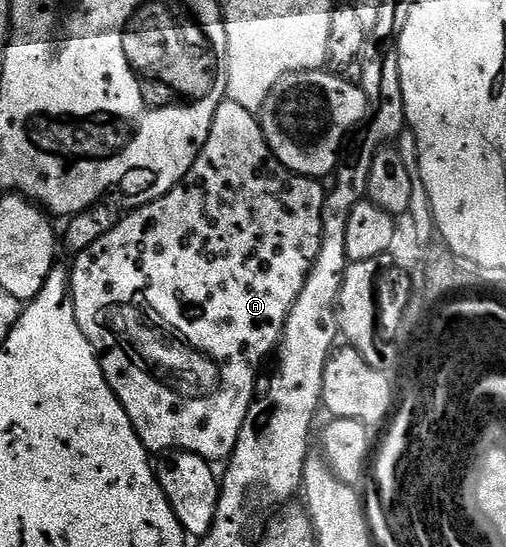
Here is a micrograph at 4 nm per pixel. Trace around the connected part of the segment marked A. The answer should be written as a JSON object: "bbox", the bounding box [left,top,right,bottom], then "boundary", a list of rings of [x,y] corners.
{"bbox":[69,97,326,461],"boundary":[[[227,97],[216,109],[208,141],[194,158],[192,169],[188,169],[181,183],[177,183],[160,198],[135,206],[131,215],[123,214],[118,224],[108,233],[104,233],[100,241],[88,245],[88,249],[73,256],[74,267],[69,268],[70,296],[76,309],[76,321],[80,329],[84,329],[84,337],[88,337],[88,341],[97,351],[104,377],[114,390],[114,396],[120,401],[124,413],[128,413],[128,421],[132,421],[132,429],[136,429],[147,451],[191,451],[211,461],[229,460],[230,454],[236,449],[244,417],[248,417],[248,409],[254,400],[254,389],[260,378],[258,370],[261,369],[266,354],[269,351],[271,354],[282,339],[288,313],[296,297],[300,297],[300,289],[308,277],[310,266],[320,253],[325,200],[326,193],[319,180],[289,171],[272,153],[262,132],[259,116],[244,109],[244,105],[236,105],[236,101]]]}

